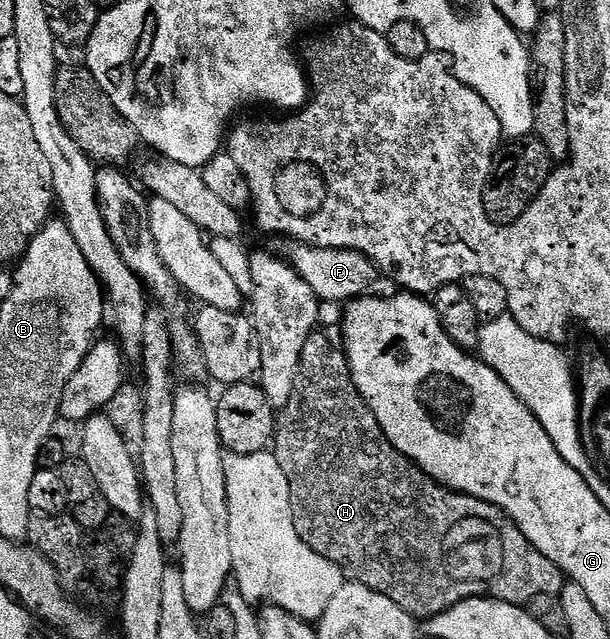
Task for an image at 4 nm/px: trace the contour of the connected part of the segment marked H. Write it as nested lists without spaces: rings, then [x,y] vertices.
[[[313,334],[309,337],[305,342],[305,350],[301,350],[299,373],[295,375],[293,392],[287,405],[278,413],[273,437],[275,457],[281,470],[285,470],[285,478],[289,478],[293,526],[297,526],[297,534],[301,534],[303,541],[314,552],[321,554],[321,558],[329,558],[329,562],[337,565],[348,581],[361,586],[369,586],[369,590],[377,590],[377,594],[385,594],[385,598],[389,598],[389,602],[397,602],[397,606],[401,606],[401,610],[405,610],[423,622],[452,608],[457,602],[468,600],[474,596],[488,596],[491,600],[500,600],[520,606],[526,606],[530,600],[537,598],[537,594],[558,596],[565,583],[563,571],[553,562],[549,562],[549,558],[545,558],[545,554],[541,554],[541,550],[534,548],[529,542],[529,538],[525,538],[525,534],[521,534],[518,526],[500,508],[484,500],[467,496],[464,492],[455,492],[452,488],[444,488],[433,477],[425,475],[408,456],[402,456],[388,442],[387,435],[383,433],[383,428],[377,422],[377,418],[359,397],[355,385],[351,383],[351,370],[347,367],[346,355],[336,345],[335,349],[325,337],[319,335]]]

